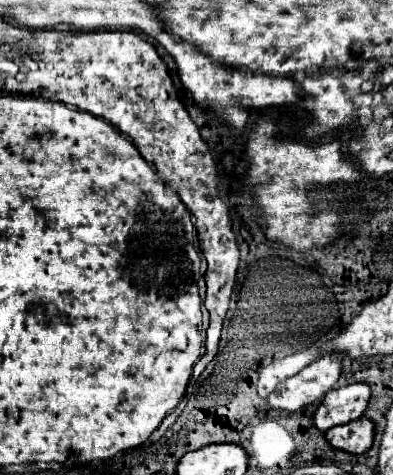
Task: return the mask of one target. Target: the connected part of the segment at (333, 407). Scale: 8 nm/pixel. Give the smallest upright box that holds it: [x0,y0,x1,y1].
[312,382,370,432]

